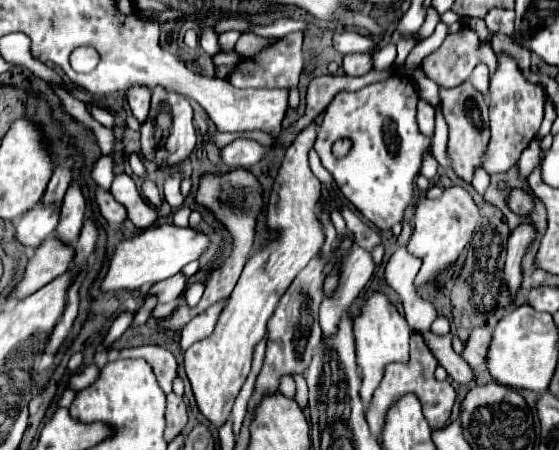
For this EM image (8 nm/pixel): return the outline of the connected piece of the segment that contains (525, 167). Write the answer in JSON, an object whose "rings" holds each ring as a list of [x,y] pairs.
{"rings":[[[537,137],[533,139],[533,143],[521,153],[521,157],[519,157],[519,161],[517,161],[517,171],[519,171],[519,177],[523,179],[523,181],[527,181],[529,179],[529,175],[537,169],[537,165],[539,165],[539,141],[537,141]]]}

